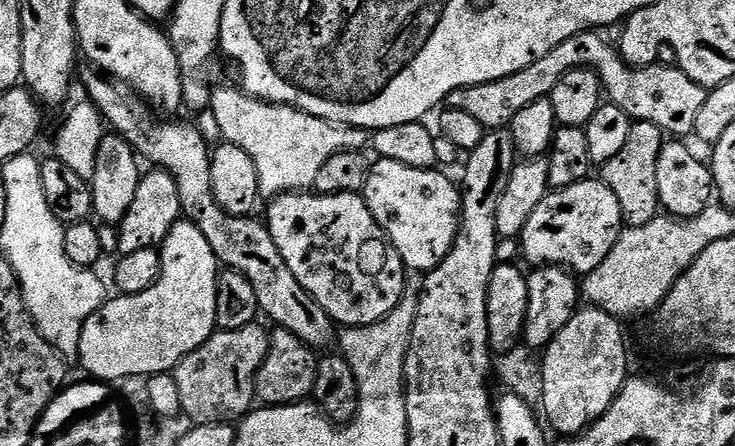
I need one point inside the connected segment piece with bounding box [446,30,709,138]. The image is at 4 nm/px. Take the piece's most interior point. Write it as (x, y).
(666, 97)

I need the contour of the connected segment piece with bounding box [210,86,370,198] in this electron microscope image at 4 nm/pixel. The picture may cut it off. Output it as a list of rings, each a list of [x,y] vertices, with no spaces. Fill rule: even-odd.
[[[239,87],[212,89],[210,113],[216,128],[229,144],[250,154],[254,170],[258,170],[261,197],[275,198],[287,192],[311,189],[318,178],[318,170],[339,152],[364,152],[370,144],[367,128],[349,128],[329,120],[306,114],[285,104],[271,104],[255,100]]]

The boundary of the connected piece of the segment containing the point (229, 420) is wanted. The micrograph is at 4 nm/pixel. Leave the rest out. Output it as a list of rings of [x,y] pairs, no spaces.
[[[259,323],[248,324],[242,330],[229,332],[215,331],[211,338],[198,350],[191,352],[186,359],[181,360],[174,369],[178,382],[178,394],[182,397],[181,413],[197,424],[232,424],[253,411],[256,400],[256,375],[268,353],[269,329],[260,328]]]

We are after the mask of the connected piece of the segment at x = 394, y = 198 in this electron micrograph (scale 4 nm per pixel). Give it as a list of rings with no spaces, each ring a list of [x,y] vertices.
[[[381,159],[368,169],[364,201],[409,273],[433,272],[442,258],[450,254],[460,229],[461,189],[444,172],[447,171],[402,166],[402,162]]]

